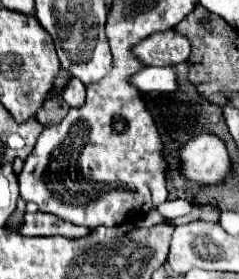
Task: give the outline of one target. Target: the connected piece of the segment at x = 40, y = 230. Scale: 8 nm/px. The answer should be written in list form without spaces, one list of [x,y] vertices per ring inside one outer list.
[[[26,214],[24,216],[24,226],[20,230],[24,236],[64,236],[64,238],[84,238],[90,234],[88,228],[74,226],[58,216],[52,214]]]

